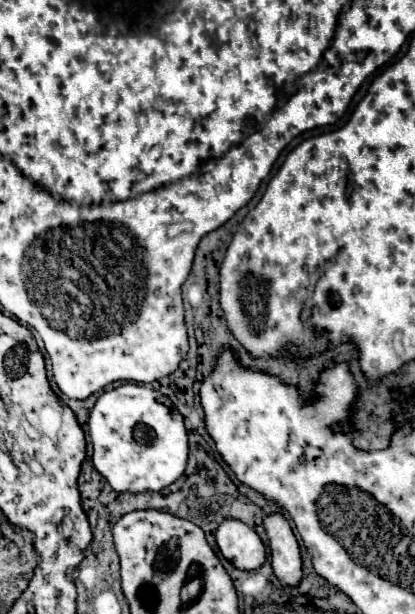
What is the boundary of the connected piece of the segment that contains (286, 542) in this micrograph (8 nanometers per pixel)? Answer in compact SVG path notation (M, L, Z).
M274 513L264 519L264 527L270 539L270 563L274 575L284 585L296 587L302 579L302 561L300 561L300 547L290 525L282 515Z

